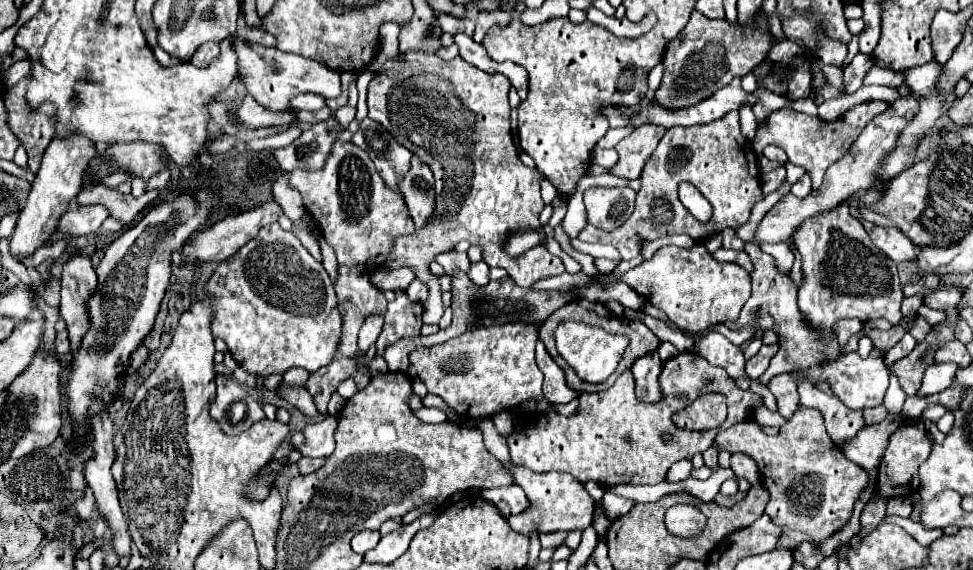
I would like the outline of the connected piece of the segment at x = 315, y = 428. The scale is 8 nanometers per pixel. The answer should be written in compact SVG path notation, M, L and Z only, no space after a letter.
M327 416L325 420L307 426L303 430L307 442L303 446L299 446L303 456L309 458L325 458L335 450L335 428L337 428L337 418L335 416Z

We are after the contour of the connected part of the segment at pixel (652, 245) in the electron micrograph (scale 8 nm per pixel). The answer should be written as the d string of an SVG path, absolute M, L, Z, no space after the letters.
M661 238L661 240L653 240L653 242L643 240L643 242L641 242L641 256L643 256L643 260L649 260L649 258L653 256L653 252L659 250L661 246L665 246L665 238Z

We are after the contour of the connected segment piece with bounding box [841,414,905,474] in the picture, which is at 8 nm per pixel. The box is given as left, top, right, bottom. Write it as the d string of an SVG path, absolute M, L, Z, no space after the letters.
M889 414L883 422L875 426L865 426L865 430L857 432L853 438L845 442L845 446L841 446L843 454L849 460L863 466L867 472L871 474L877 472L883 452L887 448L889 436L903 424L903 420L905 420L905 414Z

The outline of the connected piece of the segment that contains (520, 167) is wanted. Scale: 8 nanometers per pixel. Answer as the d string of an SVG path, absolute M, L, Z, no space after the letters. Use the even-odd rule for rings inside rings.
M407 52L405 64L401 64L401 56L397 62L387 62L385 72L377 74L369 84L369 118L385 126L397 142L407 142L407 148L411 148L435 174L437 206L433 220L411 236L399 236L385 262L389 268L413 268L417 280L429 286L429 298L423 302L425 324L437 324L443 316L441 286L431 278L429 262L435 254L449 252L461 240L483 246L483 262L505 268L521 288L531 288L541 278L565 272L561 258L549 254L543 244L527 250L521 260L503 252L507 232L521 228L539 230L539 212L545 208L539 192L543 176L537 168L527 168L519 160L513 144L509 126L509 88L511 82L503 74L491 76L463 58L447 62L439 56L417 52ZM453 98L477 116L471 130L469 124L459 118L463 112L453 114Z

